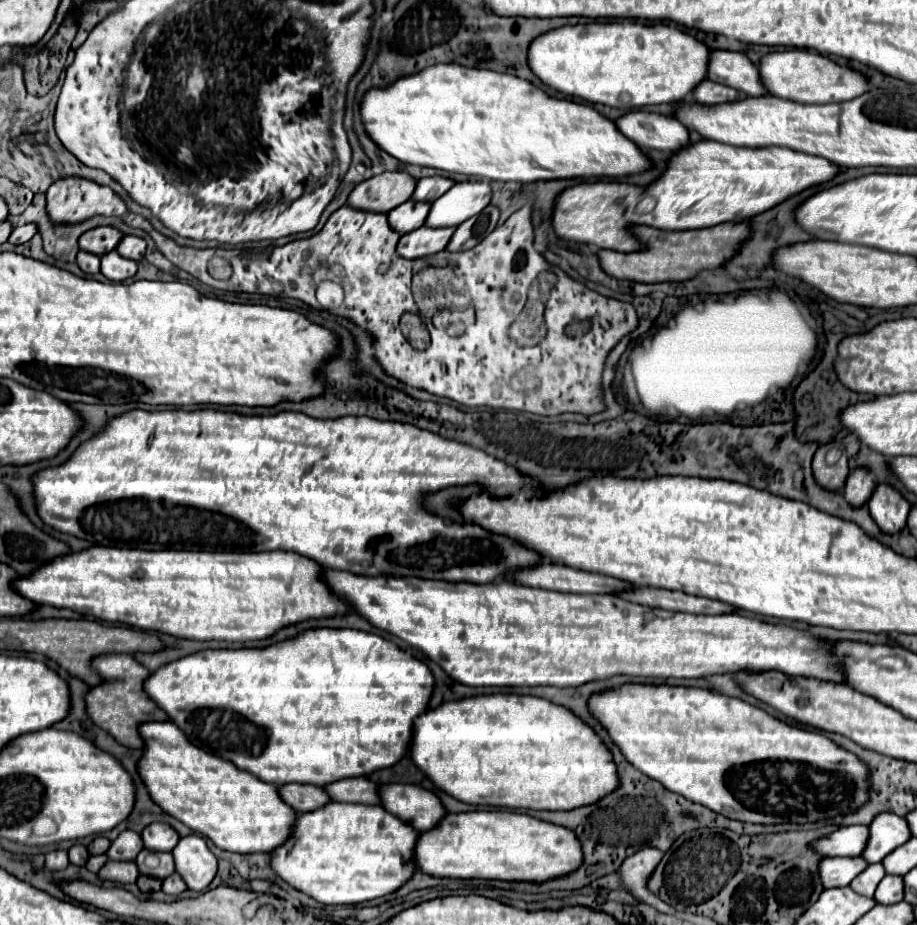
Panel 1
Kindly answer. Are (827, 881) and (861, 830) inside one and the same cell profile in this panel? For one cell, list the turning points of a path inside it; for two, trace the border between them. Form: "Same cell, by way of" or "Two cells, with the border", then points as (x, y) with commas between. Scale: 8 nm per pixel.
Two cells, with the border (823, 858), (832, 858), (839, 856), (841, 858), (848, 858), (861, 856)

